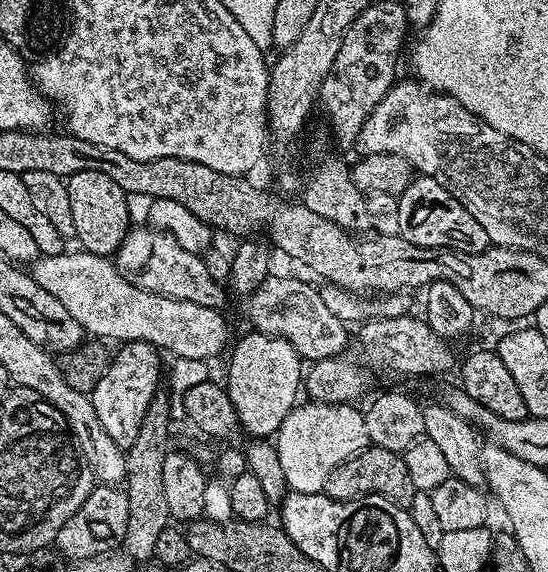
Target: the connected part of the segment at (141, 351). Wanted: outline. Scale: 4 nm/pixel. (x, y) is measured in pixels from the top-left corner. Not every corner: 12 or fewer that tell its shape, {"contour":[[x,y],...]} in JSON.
{"contour":[[129,341],[89,395],[99,425],[131,446],[159,387],[160,350]]}

